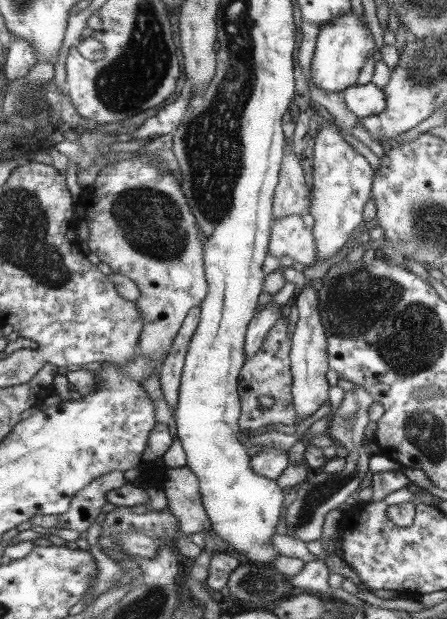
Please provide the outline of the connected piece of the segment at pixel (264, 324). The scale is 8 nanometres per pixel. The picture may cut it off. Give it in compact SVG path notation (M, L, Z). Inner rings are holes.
M270 302L259 313L256 313L256 316L252 318L248 325L248 334L244 342L247 358L252 358L256 353L261 352L266 334L276 324L280 314L285 311L287 311L287 307Z

